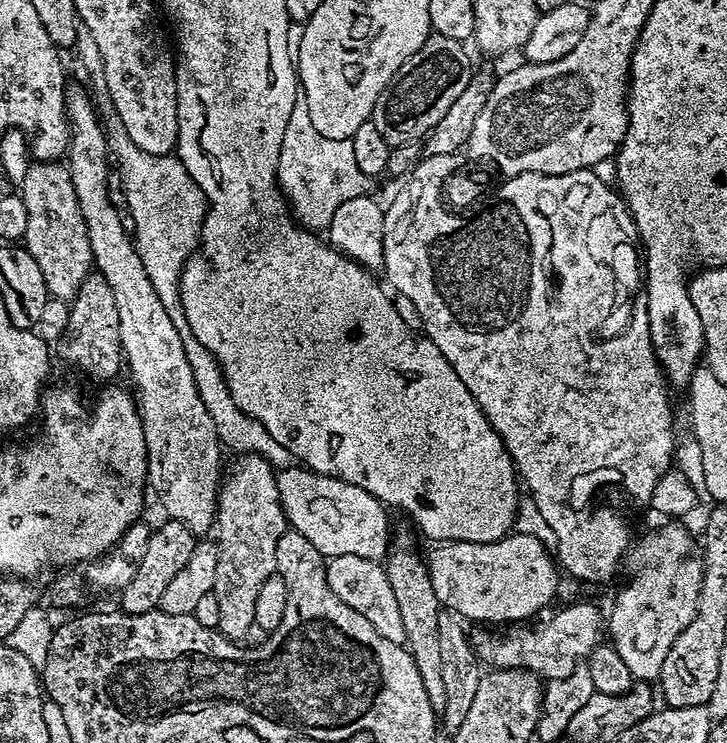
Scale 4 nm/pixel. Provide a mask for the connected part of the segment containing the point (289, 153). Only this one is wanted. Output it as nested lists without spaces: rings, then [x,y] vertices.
[[[297,98],[294,110],[290,110],[286,134],[282,134],[276,178],[297,225],[308,230],[328,229],[334,218],[334,210],[338,210],[342,202],[350,202],[350,198],[358,198],[366,192],[366,178],[358,170],[358,162],[354,162],[352,141],[322,138],[322,134],[318,134],[310,122],[310,110],[303,98]]]

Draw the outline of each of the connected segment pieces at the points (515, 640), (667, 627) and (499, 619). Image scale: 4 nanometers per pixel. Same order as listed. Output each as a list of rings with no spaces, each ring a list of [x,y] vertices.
[[[572,604],[561,612],[553,614],[549,620],[541,622],[537,628],[516,626],[513,632],[499,636],[499,631],[472,632],[470,639],[476,655],[485,665],[493,669],[518,668],[534,672],[540,678],[561,680],[574,674],[596,651],[601,643],[602,616],[596,613],[592,604]]]
[[[664,522],[661,528],[656,528],[653,532],[648,532],[644,537],[637,539],[631,545],[630,551],[626,557],[626,568],[628,564],[628,585],[621,590],[616,596],[616,601],[612,604],[612,613],[606,616],[606,632],[612,635],[610,639],[611,645],[614,646],[616,652],[626,662],[626,667],[630,670],[633,681],[636,682],[656,682],[660,679],[660,671],[662,664],[666,662],[666,656],[670,654],[670,646],[674,646],[674,638],[678,638],[678,634],[682,634],[682,630],[686,630],[686,626],[690,626],[690,622],[696,617],[698,610],[698,602],[700,601],[700,577],[702,575],[702,564],[699,559],[692,557],[692,536],[683,528],[680,522]]]
[[[513,531],[493,544],[440,542],[426,552],[426,563],[441,605],[468,622],[490,620],[494,626],[510,620],[524,622],[556,596],[557,561],[553,553],[548,553],[547,546],[528,532]]]

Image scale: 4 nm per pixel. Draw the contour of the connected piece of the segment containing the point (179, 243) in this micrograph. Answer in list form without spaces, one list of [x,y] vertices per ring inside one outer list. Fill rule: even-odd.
[[[109,135],[106,141],[114,157],[115,167],[116,164],[120,167],[120,184],[124,187],[124,200],[128,203],[127,215],[130,217],[130,232],[134,237],[136,253],[138,258],[142,258],[142,266],[146,266],[146,275],[154,286],[154,294],[158,294],[162,306],[168,311],[170,322],[174,322],[180,331],[190,370],[194,370],[198,394],[206,410],[210,410],[210,418],[214,418],[221,445],[225,449],[237,448],[240,454],[257,452],[265,456],[277,470],[297,467],[298,461],[290,454],[290,450],[276,442],[266,426],[247,416],[236,405],[228,383],[224,381],[223,368],[210,354],[210,350],[206,350],[206,346],[194,338],[184,317],[180,305],[180,275],[189,256],[197,251],[196,243],[200,244],[202,240],[200,228],[205,223],[206,211],[204,191],[190,178],[185,161],[172,154],[146,154],[144,150],[138,150],[138,146],[134,146],[128,136],[117,136]]]

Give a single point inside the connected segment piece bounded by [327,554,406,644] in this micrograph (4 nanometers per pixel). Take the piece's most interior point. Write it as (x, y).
(362, 583)

